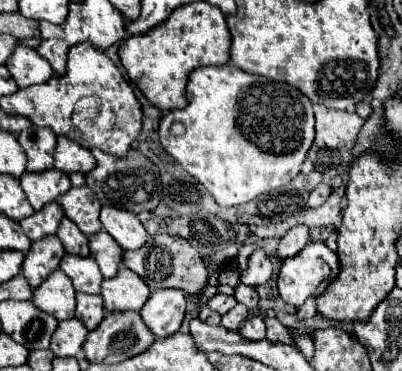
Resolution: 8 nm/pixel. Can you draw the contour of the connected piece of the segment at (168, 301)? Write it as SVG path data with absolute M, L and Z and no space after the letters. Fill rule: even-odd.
M154 290L140 314L156 338L172 336L180 330L188 294L182 290Z

